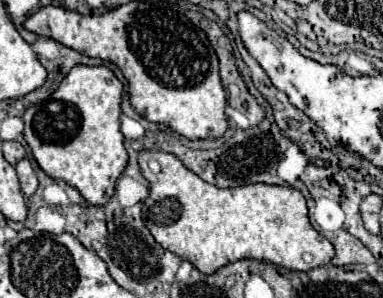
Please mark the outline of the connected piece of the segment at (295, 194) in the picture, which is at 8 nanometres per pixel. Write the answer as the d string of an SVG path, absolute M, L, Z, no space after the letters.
M142 150L138 154L138 164L142 176L150 184L150 194L142 202L142 220L146 228L162 248L174 252L182 260L192 262L192 266L202 274L212 274L218 268L244 258L260 258L288 270L304 272L328 264L334 256L334 246L312 228L304 196L292 186L246 184L238 188L216 188L188 170L174 154L166 152Z

